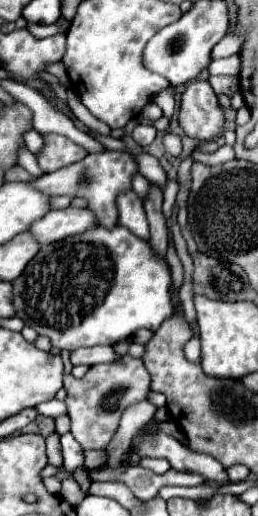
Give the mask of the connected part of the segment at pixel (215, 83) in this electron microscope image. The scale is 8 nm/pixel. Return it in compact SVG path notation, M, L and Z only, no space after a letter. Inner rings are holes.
M210 76L208 81L217 96L221 94L227 95L231 87L240 86L239 76Z

